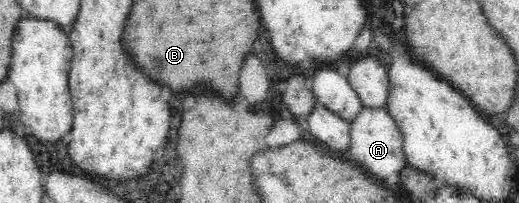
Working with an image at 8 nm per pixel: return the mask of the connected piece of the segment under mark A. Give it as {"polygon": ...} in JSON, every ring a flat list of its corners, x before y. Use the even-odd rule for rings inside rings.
{"polygon":[[362,107,361,113,350,124,350,147,347,154,353,163,360,164,365,172,377,177,381,183,395,183,406,165,403,143,403,135,388,114,387,108]]}

